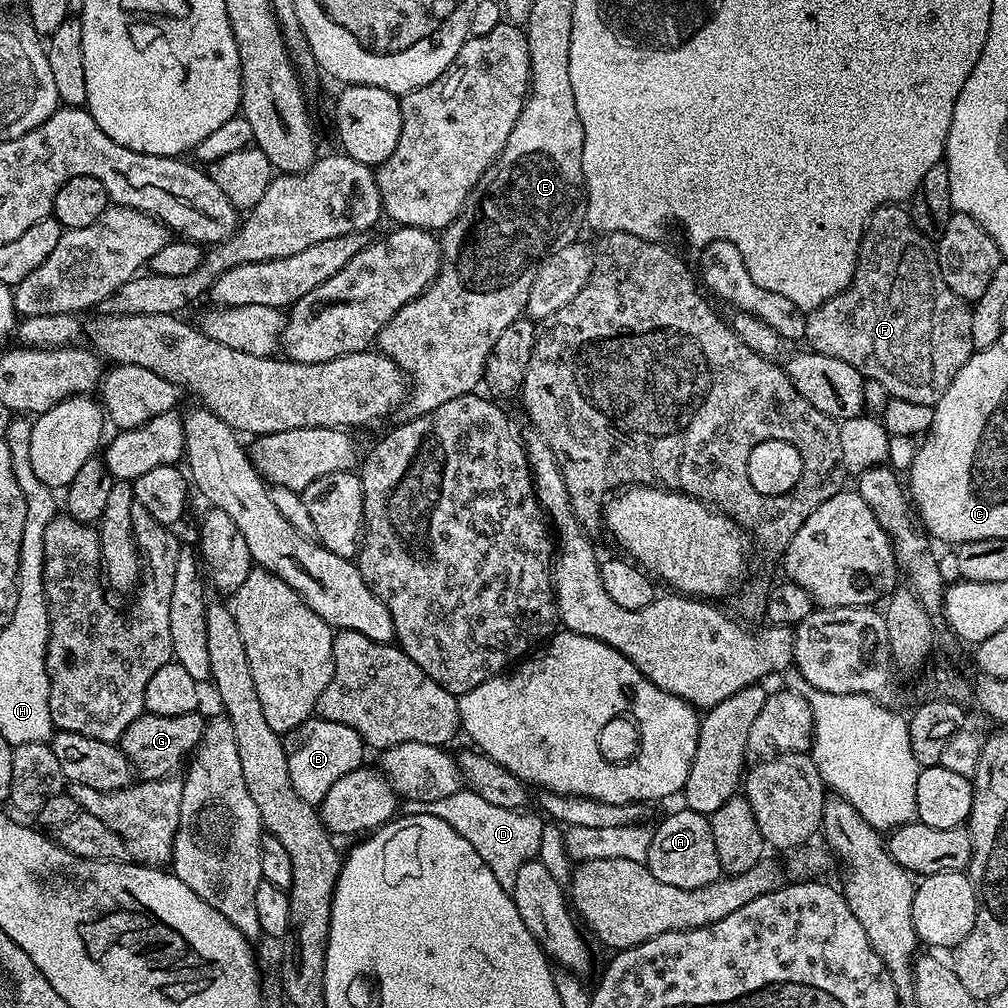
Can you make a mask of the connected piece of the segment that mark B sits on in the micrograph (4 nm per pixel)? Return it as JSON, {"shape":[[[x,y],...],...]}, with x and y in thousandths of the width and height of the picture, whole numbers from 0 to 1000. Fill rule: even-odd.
{"shape":[[[307,712],[281,731],[284,744],[284,760],[288,760],[288,776],[292,776],[292,784],[296,784],[296,792],[304,792],[304,796],[316,800],[319,792],[323,792],[327,780],[339,772],[339,768],[347,768],[347,764],[358,761],[362,757],[363,739],[358,730],[347,720],[339,720],[339,716],[327,716],[316,712]]]}

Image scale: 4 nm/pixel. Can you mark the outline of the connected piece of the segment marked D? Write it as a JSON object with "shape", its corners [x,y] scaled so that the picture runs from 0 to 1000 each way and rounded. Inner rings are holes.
{"shape":[[[467,784],[451,786],[446,788],[446,792],[435,792],[435,796],[424,798],[423,804],[431,812],[438,812],[438,815],[450,819],[450,823],[454,823],[470,843],[474,843],[474,851],[486,859],[490,871],[494,871],[494,879],[502,883],[510,879],[514,859],[533,852],[541,814],[535,809],[527,810],[527,805],[501,804],[499,800],[482,796],[482,792],[474,792],[474,788]]]}

